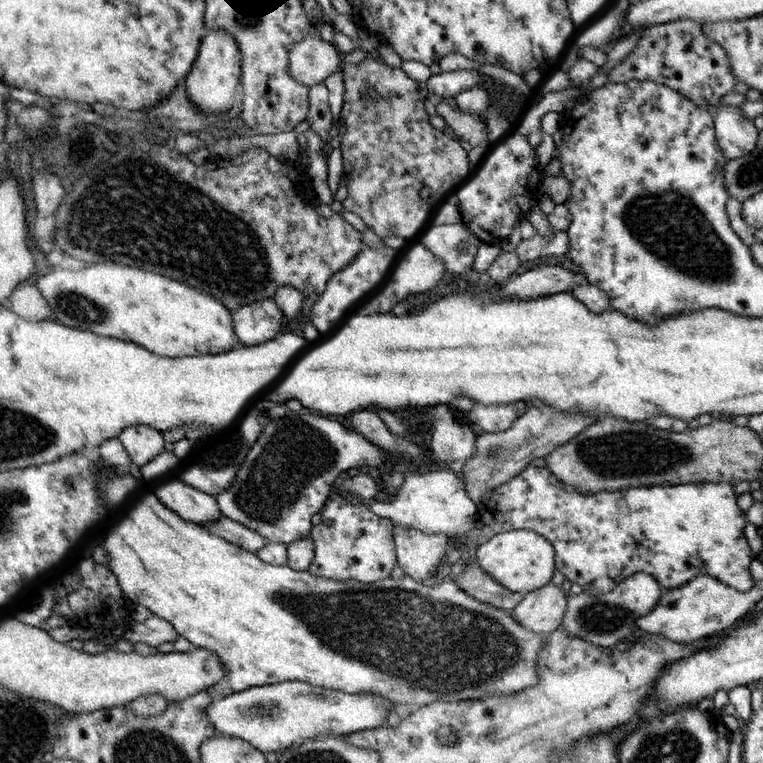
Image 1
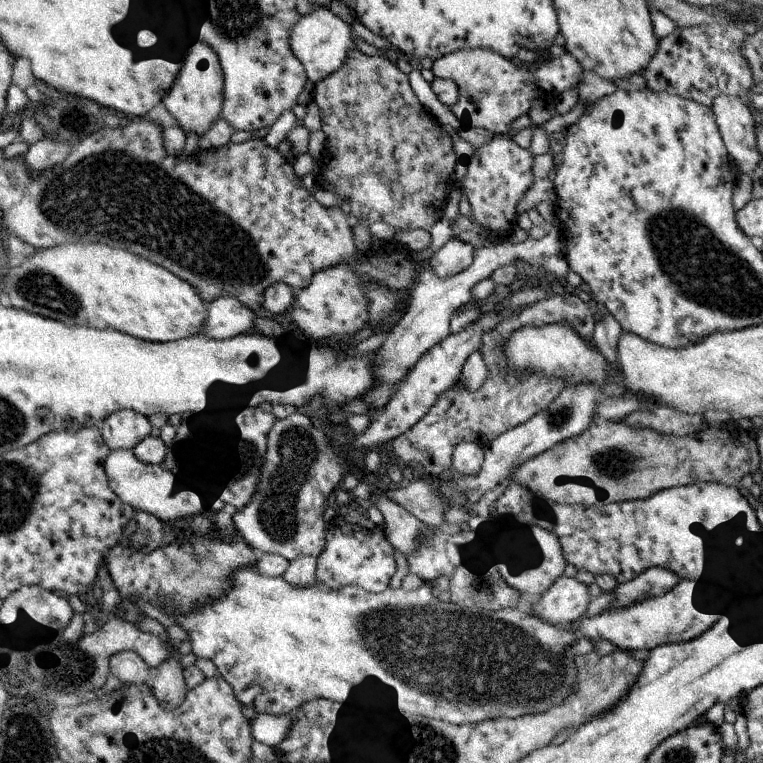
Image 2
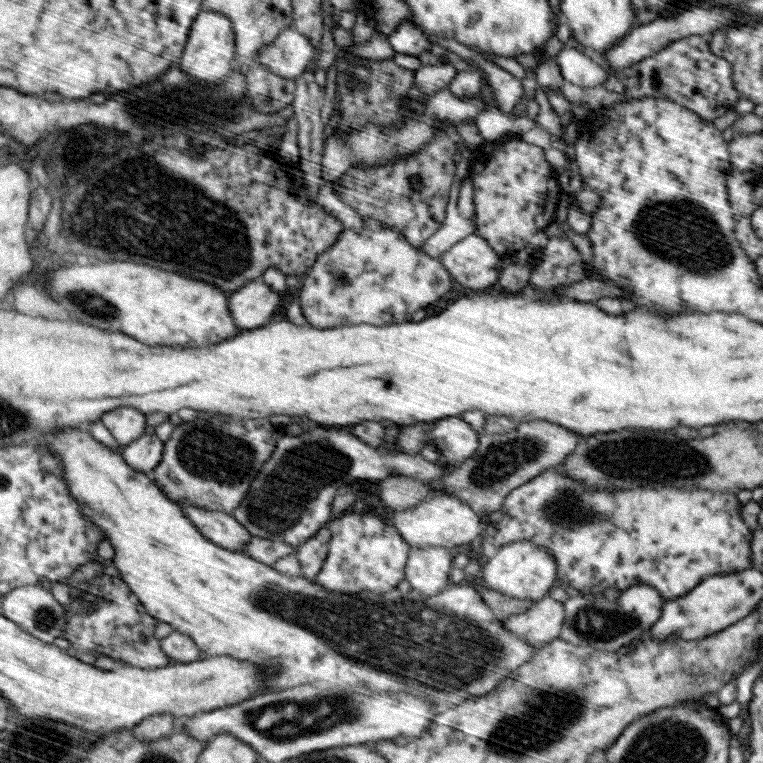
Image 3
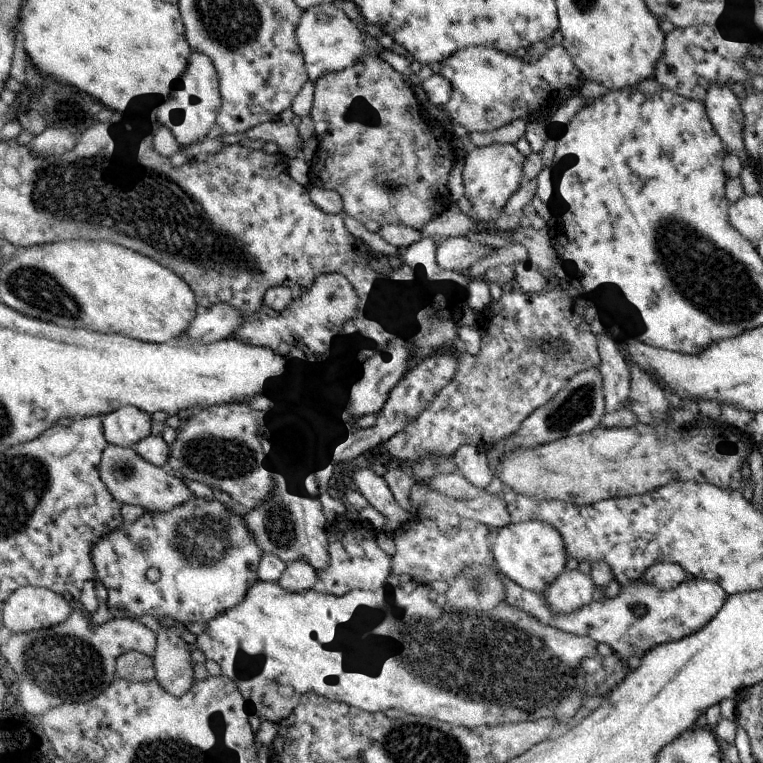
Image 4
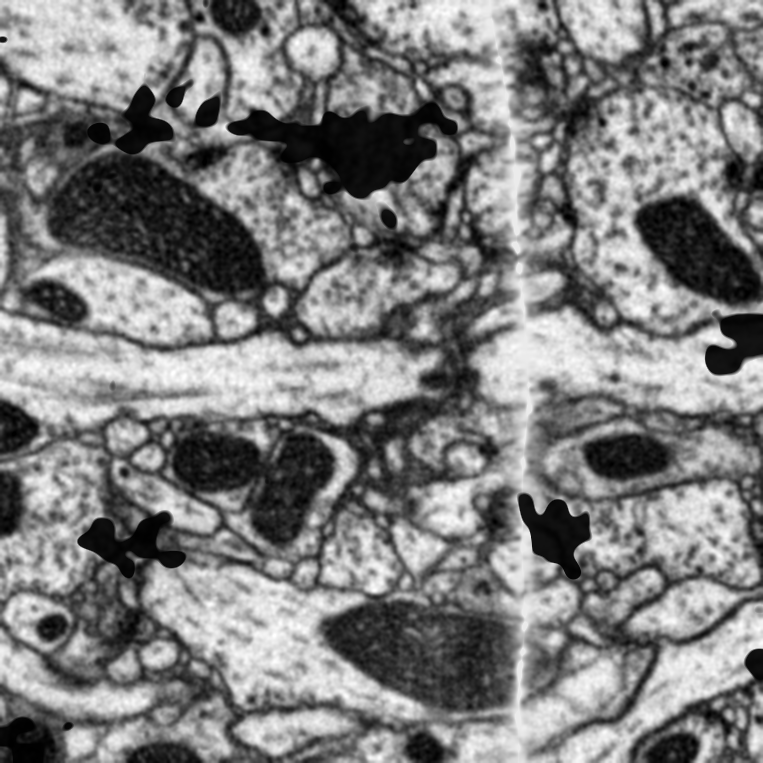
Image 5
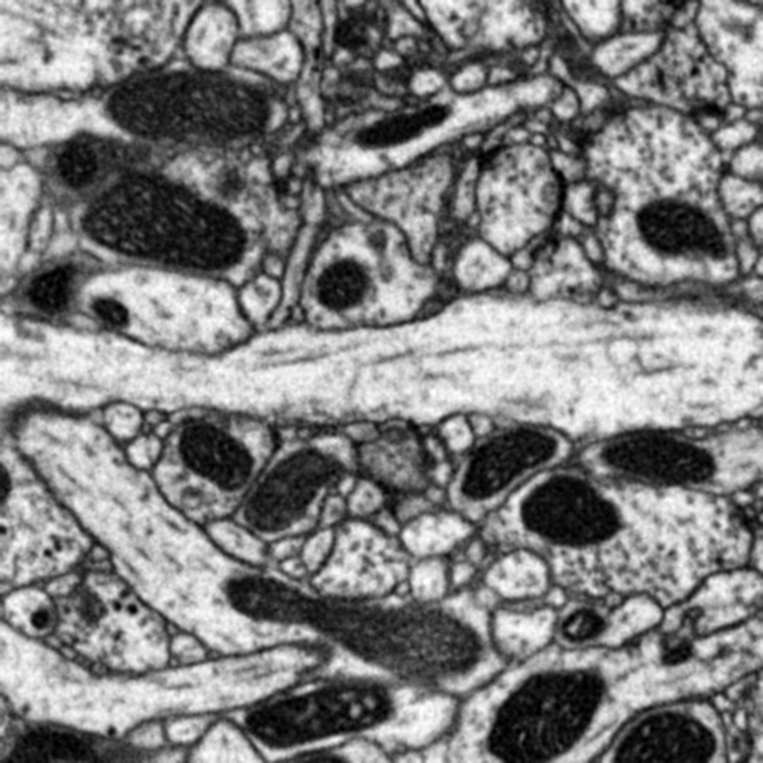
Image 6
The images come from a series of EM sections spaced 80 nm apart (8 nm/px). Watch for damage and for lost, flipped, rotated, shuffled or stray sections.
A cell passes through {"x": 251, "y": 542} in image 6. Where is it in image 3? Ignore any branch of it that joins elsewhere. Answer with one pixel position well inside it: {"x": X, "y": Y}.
{"x": 225, "y": 530}

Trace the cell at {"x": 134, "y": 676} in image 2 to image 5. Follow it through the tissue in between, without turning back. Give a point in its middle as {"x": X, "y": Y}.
{"x": 126, "y": 668}

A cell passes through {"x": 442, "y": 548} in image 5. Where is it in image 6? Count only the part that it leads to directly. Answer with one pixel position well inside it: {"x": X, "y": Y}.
{"x": 430, "y": 581}

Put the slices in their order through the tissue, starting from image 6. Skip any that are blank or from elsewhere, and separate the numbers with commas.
6, 3, 1, 5, 2, 4

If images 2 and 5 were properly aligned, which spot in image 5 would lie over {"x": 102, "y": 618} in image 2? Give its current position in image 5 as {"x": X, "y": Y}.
{"x": 102, "y": 623}

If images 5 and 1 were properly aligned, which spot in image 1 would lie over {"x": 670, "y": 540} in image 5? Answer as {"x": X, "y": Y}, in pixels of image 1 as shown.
{"x": 665, "y": 540}

